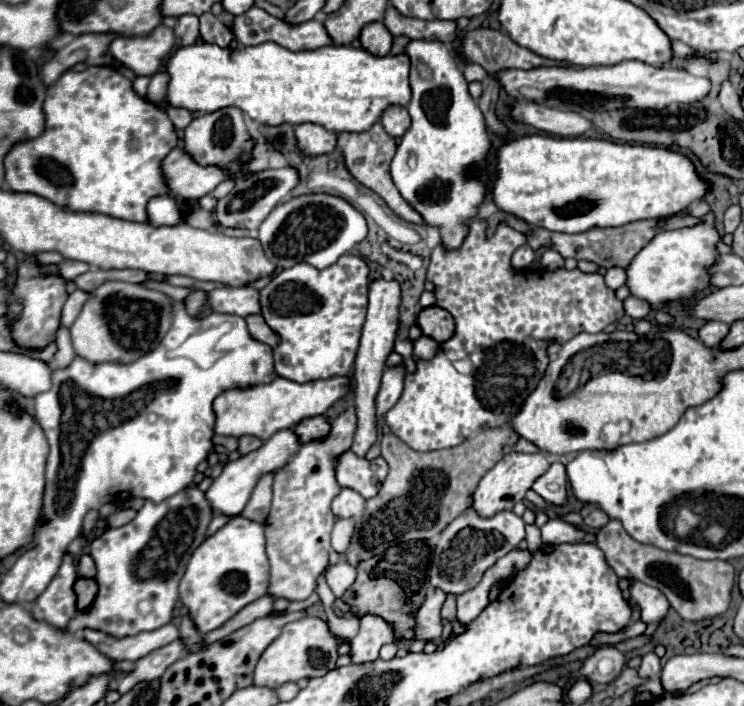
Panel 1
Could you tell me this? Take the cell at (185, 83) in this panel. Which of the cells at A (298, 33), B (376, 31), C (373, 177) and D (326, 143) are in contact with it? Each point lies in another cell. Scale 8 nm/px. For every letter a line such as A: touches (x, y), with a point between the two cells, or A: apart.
A: touches (284, 46)
B: touches (372, 53)
C: touches (359, 131)
D: touches (318, 125)

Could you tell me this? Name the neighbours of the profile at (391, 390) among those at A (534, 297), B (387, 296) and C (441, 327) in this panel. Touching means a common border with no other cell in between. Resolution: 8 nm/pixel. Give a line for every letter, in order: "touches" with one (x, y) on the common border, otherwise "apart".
A: touches (398, 398)
B: touches (378, 392)
C: apart

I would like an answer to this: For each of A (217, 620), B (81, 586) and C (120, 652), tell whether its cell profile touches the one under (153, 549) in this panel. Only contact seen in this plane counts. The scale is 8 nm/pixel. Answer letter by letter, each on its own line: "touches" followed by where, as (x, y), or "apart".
A: touches (186, 567)
B: touches (94, 598)
C: touches (125, 635)

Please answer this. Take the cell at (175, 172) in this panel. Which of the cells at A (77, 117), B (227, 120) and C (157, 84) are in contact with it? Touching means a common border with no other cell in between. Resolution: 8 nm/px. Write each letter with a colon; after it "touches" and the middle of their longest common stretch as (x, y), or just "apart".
A: touches (160, 167)
B: touches (203, 164)
C: apart

